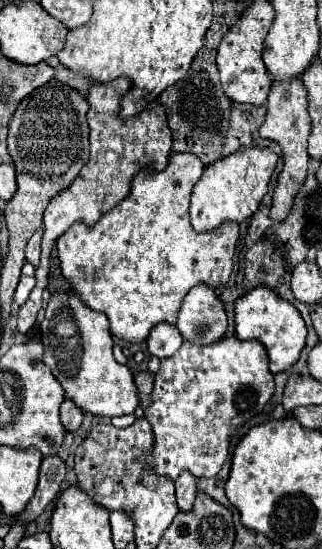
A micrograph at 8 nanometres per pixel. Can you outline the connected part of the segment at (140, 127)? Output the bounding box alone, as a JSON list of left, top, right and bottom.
[19,79,171,333]

